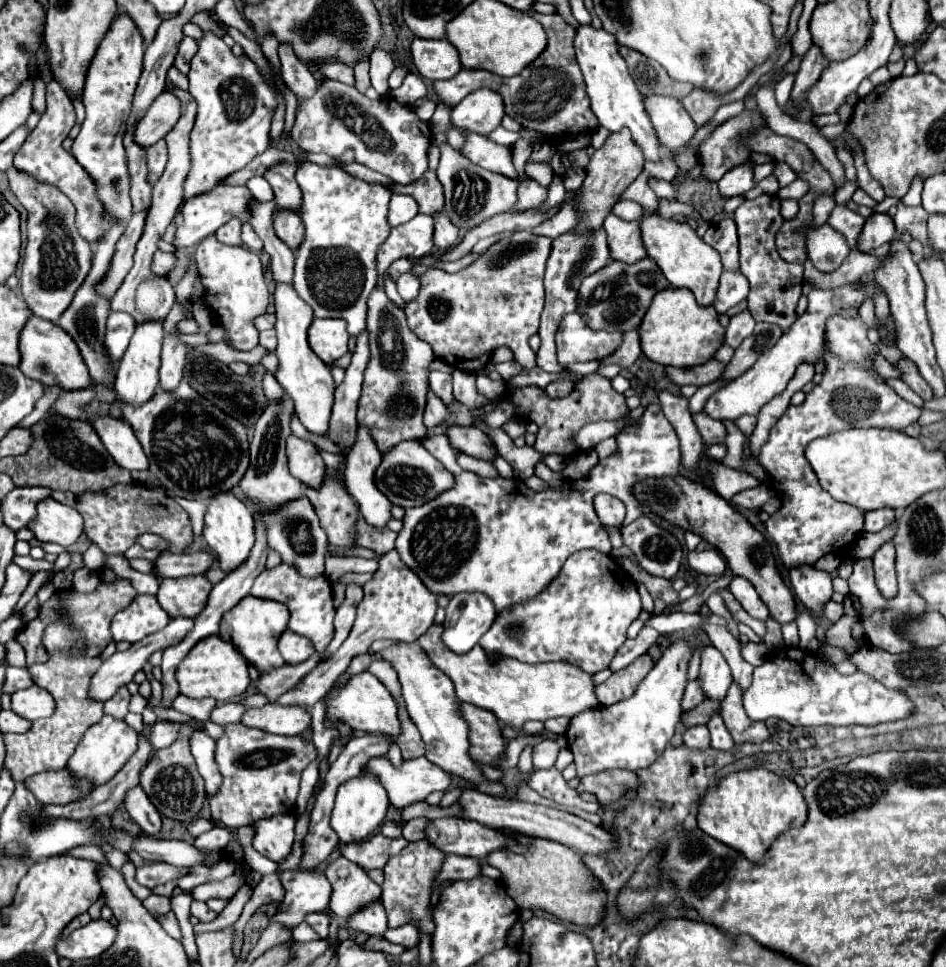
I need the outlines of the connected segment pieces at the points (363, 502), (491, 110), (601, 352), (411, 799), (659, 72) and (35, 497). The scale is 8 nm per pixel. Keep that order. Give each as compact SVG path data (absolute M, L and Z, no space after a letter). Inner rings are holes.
M359 427L357 429L357 441L351 449L351 453L347 455L347 465L345 465L345 483L349 493L355 497L355 501L359 503L359 511L363 515L363 519L367 521L367 525L375 527L375 529L387 529L387 523L393 519L391 515L391 501L379 491L379 487L375 487L375 467L379 467L379 459L381 453L377 451L367 427Z
M479 89L467 95L451 113L457 127L465 127L479 135L489 135L501 125L503 99L491 89Z
M569 313L557 329L555 343L559 363L566 369L570 363L601 360L611 355L621 343L621 333L593 331L583 323L579 313Z
M379 757L379 759L371 759L363 771L371 771L381 779L383 787L387 789L389 801L395 807L407 807L411 803L423 801L427 795L431 795L435 791L447 791L451 787L451 775L447 775L447 771L443 771L441 767L435 767L435 763L431 763L427 757L403 761L401 769L395 769L387 757Z
M619 47L619 53L625 59L635 79L635 85L645 99L649 95L667 95L673 99L683 99L683 95L689 95L689 91L693 91L689 83L671 81L671 77L659 63L655 63L653 59L647 59L639 51L633 51L629 47Z
M15 487L1 503L3 521L13 531L25 527L35 517L35 505L51 497L49 487Z

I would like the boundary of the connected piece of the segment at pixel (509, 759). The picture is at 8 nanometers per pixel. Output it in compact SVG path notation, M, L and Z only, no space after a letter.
M520 736L515 739L512 739L506 748L506 757L502 759L497 766L496 769L507 770L509 768L517 766L519 761L519 756L523 749L526 746L534 747L538 743L546 740L545 736Z

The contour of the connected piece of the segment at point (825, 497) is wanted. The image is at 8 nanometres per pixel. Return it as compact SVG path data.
M831 317L827 321L827 371L823 373L823 381L815 385L811 393L807 393L799 407L787 407L787 411L771 427L767 443L761 447L759 463L769 473L771 487L781 499L779 511L769 517L765 529L769 539L773 539L777 545L779 559L785 569L813 565L827 553L845 553L853 547L855 539L865 533L865 513L859 511L859 507L831 499L831 495L819 487L819 479L807 463L805 447L819 437L827 437L853 427L903 431L907 425L921 417L919 407L901 399L871 369L861 367L861 357L867 357L873 351L877 351L877 347L869 343L867 327L859 317Z

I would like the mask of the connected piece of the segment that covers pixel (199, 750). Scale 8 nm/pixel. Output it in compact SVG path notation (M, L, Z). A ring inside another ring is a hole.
M195 731L191 737L191 753L197 761L199 773L205 779L205 789L207 789L207 797L211 799L211 795L215 795L215 787L219 787L219 767L215 767L215 741L203 733L203 731Z

